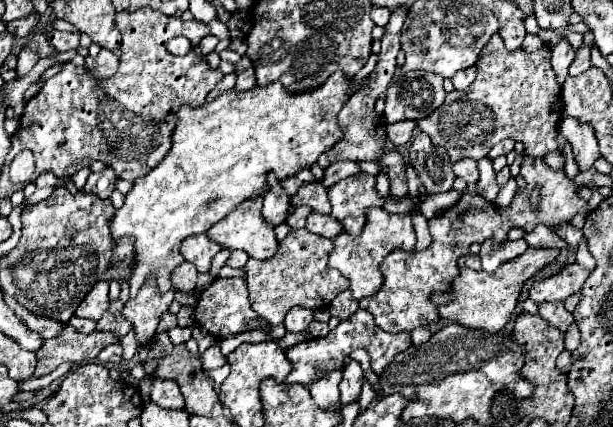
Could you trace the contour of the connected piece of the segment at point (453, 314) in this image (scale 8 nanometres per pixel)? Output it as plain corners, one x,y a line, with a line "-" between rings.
528,247
526,253
518,255
512,261
506,261
496,269
496,273
486,273
486,271
472,271
472,269
462,269
460,275
452,283
452,293
450,295
440,295
434,293
432,299
438,303
440,317
452,323
460,323
464,327
472,329
484,329
490,333
496,333
506,327
510,321
514,307
518,303
518,297
522,293
524,283
534,277
538,271
542,271
546,265
554,263
556,257
560,255
560,249
544,249
544,247

